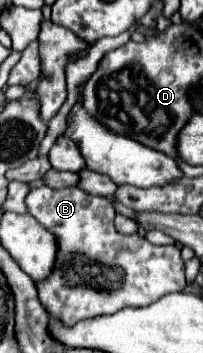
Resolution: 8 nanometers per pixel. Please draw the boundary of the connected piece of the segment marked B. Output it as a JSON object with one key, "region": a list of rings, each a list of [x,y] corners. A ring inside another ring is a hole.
{"region":[[[46,185],[32,189],[26,199],[28,213],[48,231],[56,235],[58,241],[58,255],[52,267],[52,273],[46,281],[36,283],[38,299],[42,307],[48,311],[52,319],[64,321],[66,327],[76,325],[82,319],[98,317],[98,315],[112,315],[124,307],[144,307],[166,293],[182,291],[186,287],[184,277],[184,261],[180,257],[178,245],[152,245],[138,233],[134,235],[120,235],[114,227],[114,203],[110,199],[88,195],[80,187],[66,187],[66,189],[50,189]]]}

